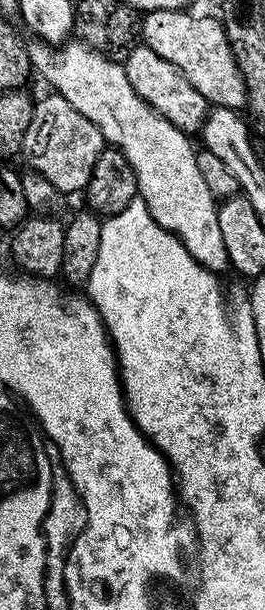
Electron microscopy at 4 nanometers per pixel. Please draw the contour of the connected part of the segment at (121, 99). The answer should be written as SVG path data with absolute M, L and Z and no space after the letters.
M37 40L28 45L30 62L34 71L44 76L52 84L54 91L73 106L73 110L85 114L97 130L101 130L104 141L110 147L121 150L125 158L129 158L129 166L133 166L133 174L137 178L139 196L145 202L149 214L165 230L169 230L193 254L195 261L205 266L209 271L223 274L228 271L229 265L225 254L225 241L221 239L221 222L217 201L213 194L209 194L209 186L201 179L201 170L197 167L195 157L196 145L191 145L192 137L182 132L173 122L166 120L157 110L153 110L139 97L137 90L129 86L129 78L125 74L122 63L119 60L110 60L101 52L95 52L82 42L64 43L55 47Z

